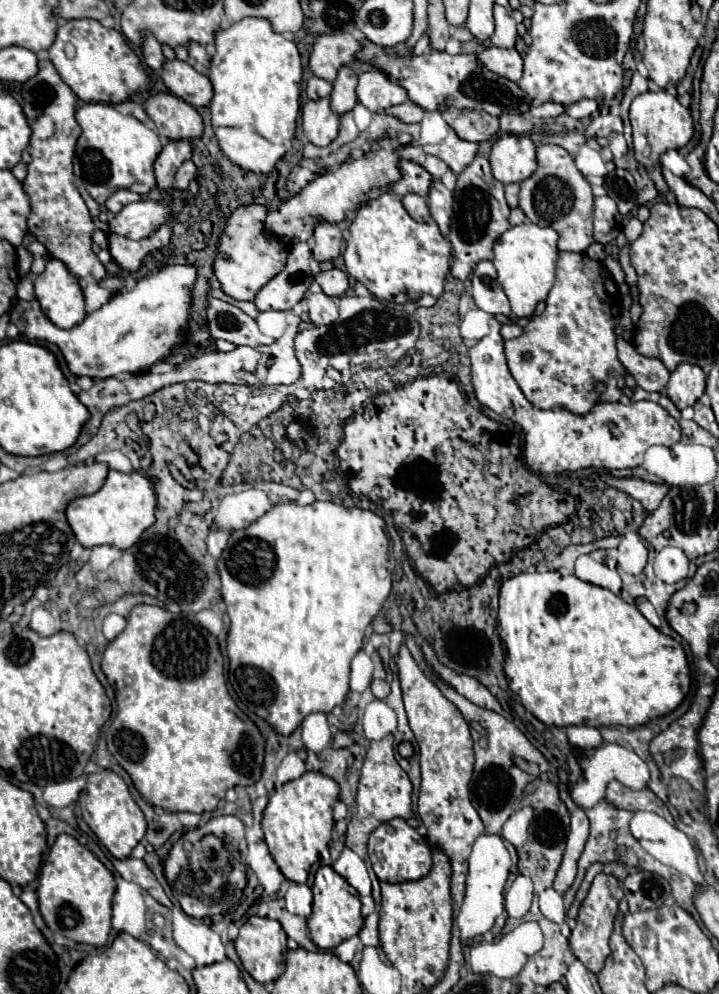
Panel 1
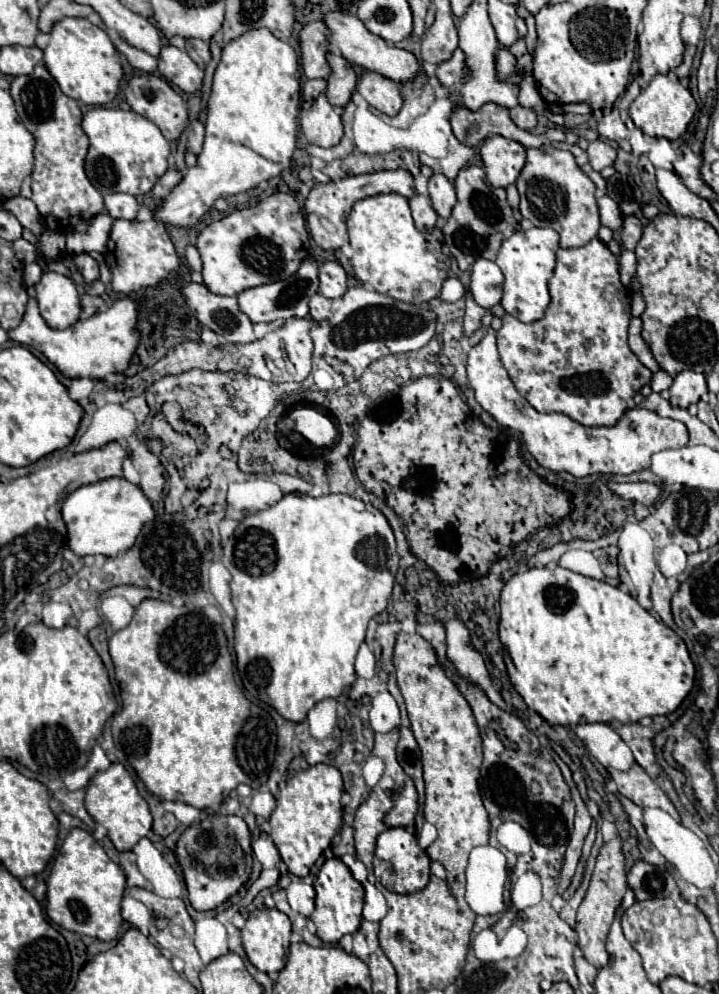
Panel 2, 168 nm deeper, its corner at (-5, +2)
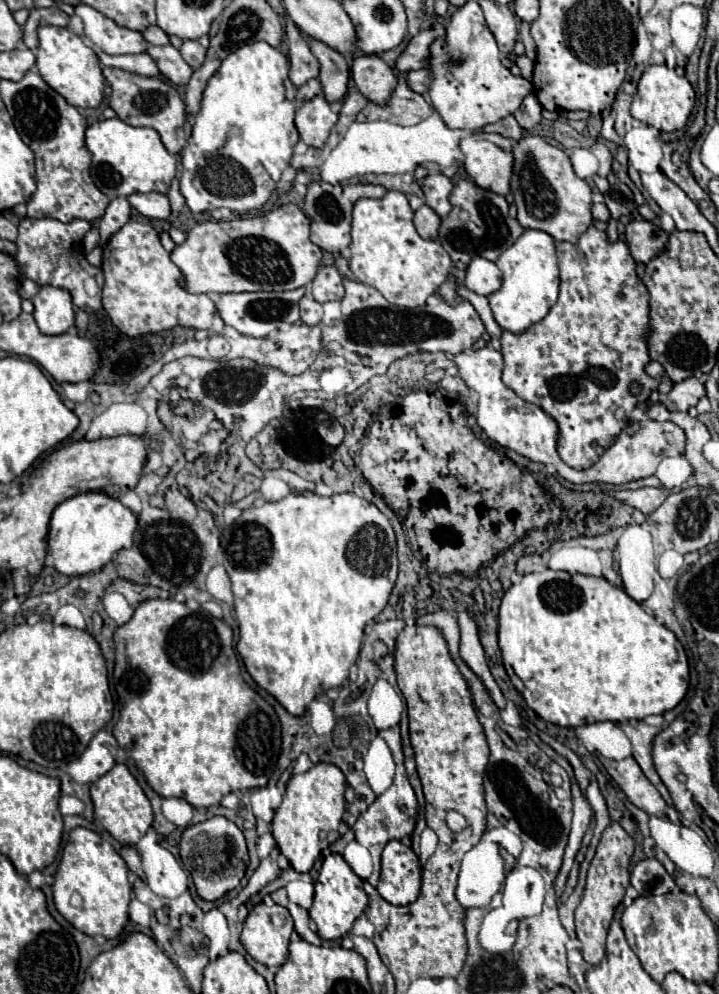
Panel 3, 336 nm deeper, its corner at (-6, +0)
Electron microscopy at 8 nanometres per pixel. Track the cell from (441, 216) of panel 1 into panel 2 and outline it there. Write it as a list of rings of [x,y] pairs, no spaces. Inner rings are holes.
[[[432,174],[428,182],[428,190],[430,190],[432,208],[436,210],[436,214],[442,218],[448,218],[456,204],[454,184],[444,174]]]

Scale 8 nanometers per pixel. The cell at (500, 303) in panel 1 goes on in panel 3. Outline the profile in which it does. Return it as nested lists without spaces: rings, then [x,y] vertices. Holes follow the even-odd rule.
[[[483,258],[471,260],[471,264],[467,266],[465,286],[481,296],[489,296],[497,292],[501,288],[501,272],[497,264]]]

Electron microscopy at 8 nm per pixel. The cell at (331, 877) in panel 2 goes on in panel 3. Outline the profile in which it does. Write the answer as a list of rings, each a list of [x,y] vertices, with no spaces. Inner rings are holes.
[[[329,854],[319,870],[319,878],[315,882],[313,906],[309,908],[309,916],[317,924],[317,934],[323,940],[337,940],[343,934],[351,932],[353,922],[365,912],[367,902],[369,898],[363,890],[363,880],[355,876],[355,872],[349,868],[349,864],[343,860],[341,854]]]

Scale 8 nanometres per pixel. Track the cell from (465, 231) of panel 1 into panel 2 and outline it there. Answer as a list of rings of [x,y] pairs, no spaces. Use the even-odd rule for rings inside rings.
[[[480,166],[462,168],[456,176],[456,194],[458,202],[448,218],[448,224],[442,226],[444,242],[450,248],[450,254],[456,258],[458,268],[468,270],[478,258],[494,260],[502,242],[516,232],[516,218],[506,200],[504,188],[492,188],[486,182],[486,172]]]

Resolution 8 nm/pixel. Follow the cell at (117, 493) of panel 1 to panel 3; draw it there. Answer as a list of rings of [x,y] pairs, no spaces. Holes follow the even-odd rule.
[[[85,492],[61,502],[49,528],[49,550],[55,558],[55,568],[67,576],[89,574],[111,562],[113,554],[133,546],[133,532],[137,528],[137,514],[121,504],[121,500],[105,492]]]

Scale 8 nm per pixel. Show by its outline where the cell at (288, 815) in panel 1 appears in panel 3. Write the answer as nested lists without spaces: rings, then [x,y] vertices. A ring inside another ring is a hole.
[[[319,762],[303,774],[295,774],[287,782],[287,792],[275,818],[271,832],[281,854],[291,862],[295,872],[309,872],[319,854],[339,838],[339,824],[345,812],[345,776],[333,766]]]

